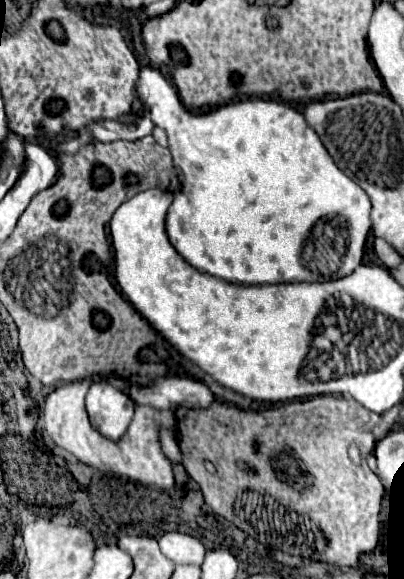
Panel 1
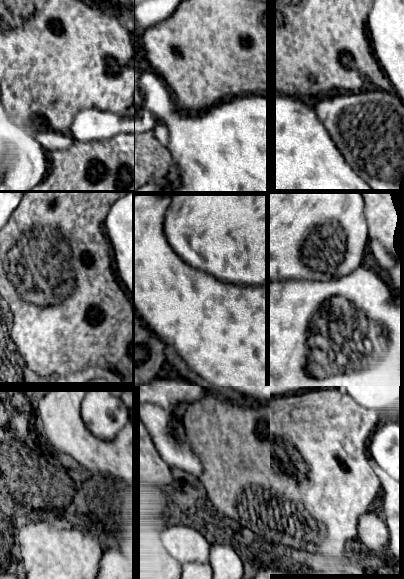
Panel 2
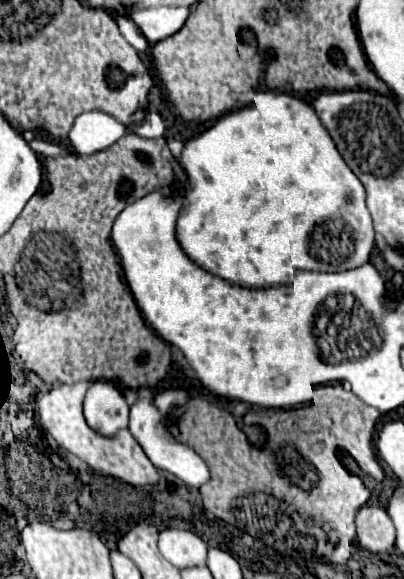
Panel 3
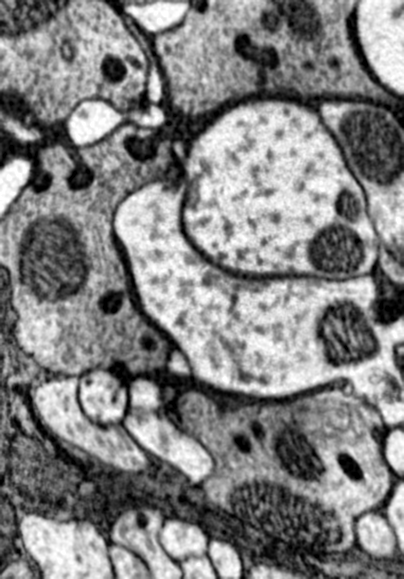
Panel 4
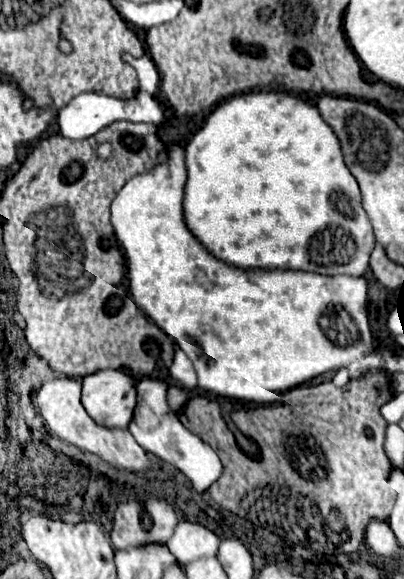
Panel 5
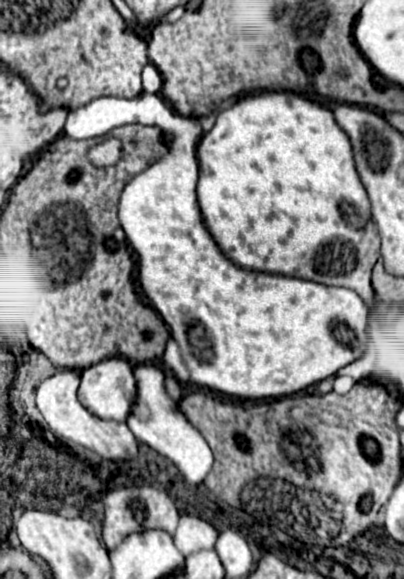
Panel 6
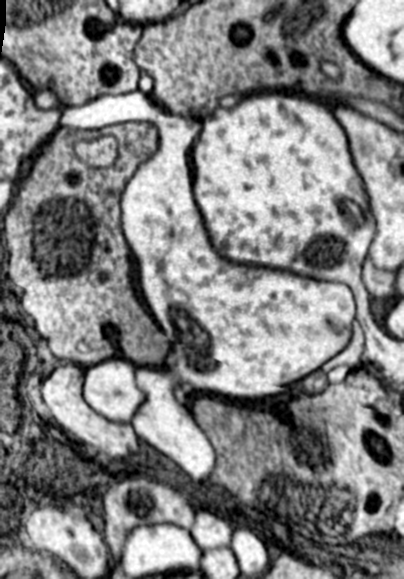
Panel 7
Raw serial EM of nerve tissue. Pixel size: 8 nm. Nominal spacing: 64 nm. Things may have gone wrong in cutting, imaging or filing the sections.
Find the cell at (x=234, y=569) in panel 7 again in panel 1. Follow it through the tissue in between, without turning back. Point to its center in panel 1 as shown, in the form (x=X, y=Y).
(x=185, y=578)

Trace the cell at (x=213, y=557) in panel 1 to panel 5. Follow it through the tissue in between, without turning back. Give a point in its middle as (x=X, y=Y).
(x=236, y=559)

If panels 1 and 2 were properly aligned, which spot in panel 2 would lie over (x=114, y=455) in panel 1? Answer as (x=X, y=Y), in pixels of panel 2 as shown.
(x=111, y=460)

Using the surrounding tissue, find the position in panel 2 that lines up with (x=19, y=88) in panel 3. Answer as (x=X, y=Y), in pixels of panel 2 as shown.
(x=17, y=77)

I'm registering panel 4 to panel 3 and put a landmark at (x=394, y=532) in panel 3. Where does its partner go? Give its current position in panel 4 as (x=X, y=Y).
(x=395, y=539)

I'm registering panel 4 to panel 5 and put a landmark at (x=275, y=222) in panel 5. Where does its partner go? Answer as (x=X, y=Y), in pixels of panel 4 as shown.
(x=281, y=226)

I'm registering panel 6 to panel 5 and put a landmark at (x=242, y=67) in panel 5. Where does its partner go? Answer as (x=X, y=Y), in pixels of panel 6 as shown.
(x=251, y=67)

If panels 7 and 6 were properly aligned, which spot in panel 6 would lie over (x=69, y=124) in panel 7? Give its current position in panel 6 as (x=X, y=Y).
(x=75, y=126)

